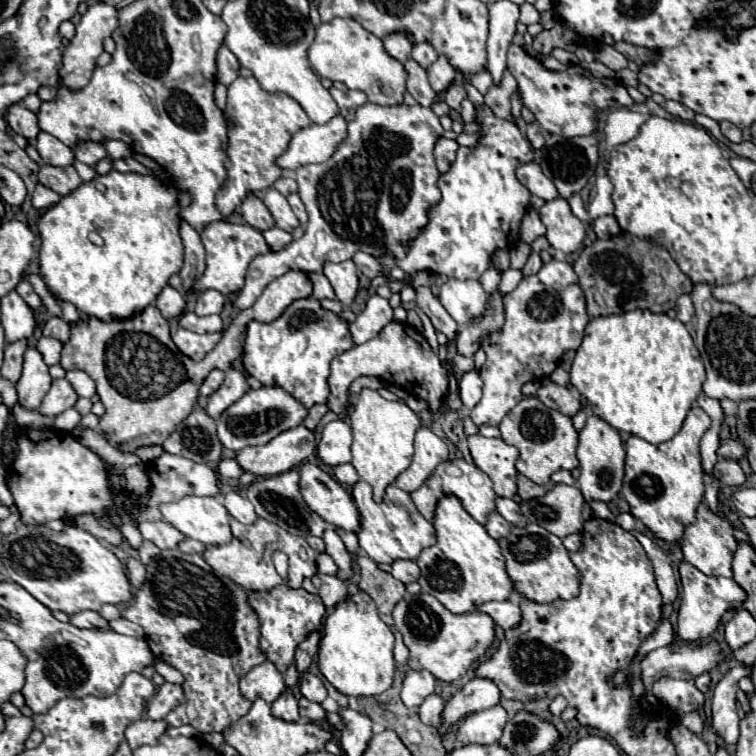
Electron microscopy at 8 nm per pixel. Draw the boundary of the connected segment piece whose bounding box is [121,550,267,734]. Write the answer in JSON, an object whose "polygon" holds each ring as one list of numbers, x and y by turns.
{"polygon":[[163,550,151,560,145,586,137,592,133,606,123,608,121,616,143,626,151,652,185,676,185,702,167,714,165,722,169,728,189,724,201,734,223,732,223,728,249,712,251,700,243,698,239,692,239,678,253,666,267,660,259,648,259,618,247,604,247,592,233,580,215,576,203,556,185,554,181,550]]}

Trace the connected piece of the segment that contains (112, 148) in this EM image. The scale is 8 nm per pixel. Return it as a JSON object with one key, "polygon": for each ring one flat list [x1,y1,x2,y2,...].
{"polygon":[[107,140,107,142,103,142,103,144,105,144,105,148,107,148,107,152,109,152,109,156,111,156,113,160,119,160,119,158,127,158,127,156,131,156,131,154,133,154,125,142]]}

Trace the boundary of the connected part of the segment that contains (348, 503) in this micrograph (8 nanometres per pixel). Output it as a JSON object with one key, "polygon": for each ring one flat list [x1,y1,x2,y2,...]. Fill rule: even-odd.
{"polygon":[[305,462,299,474,303,500,315,514,347,532,359,532,359,508,355,508,351,494,333,476,311,462]]}

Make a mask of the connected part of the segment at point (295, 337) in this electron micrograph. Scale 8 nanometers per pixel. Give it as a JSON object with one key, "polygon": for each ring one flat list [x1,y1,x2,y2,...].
{"polygon":[[313,298,295,300,277,320,271,324,249,322,243,336,245,370,261,380,263,386,281,386,305,408,323,404,329,398,329,362,353,346,347,324,333,312,323,310]]}

